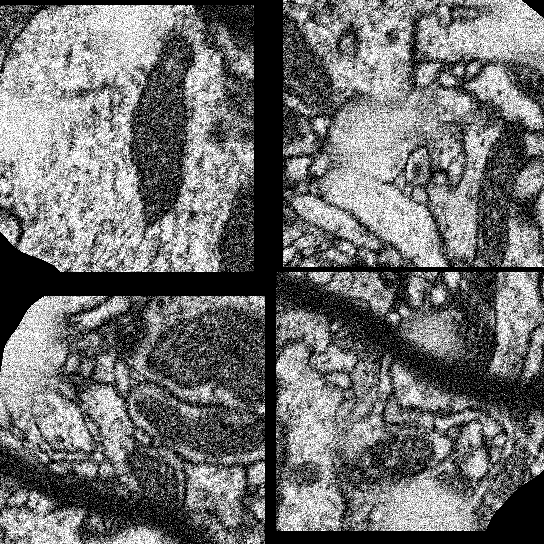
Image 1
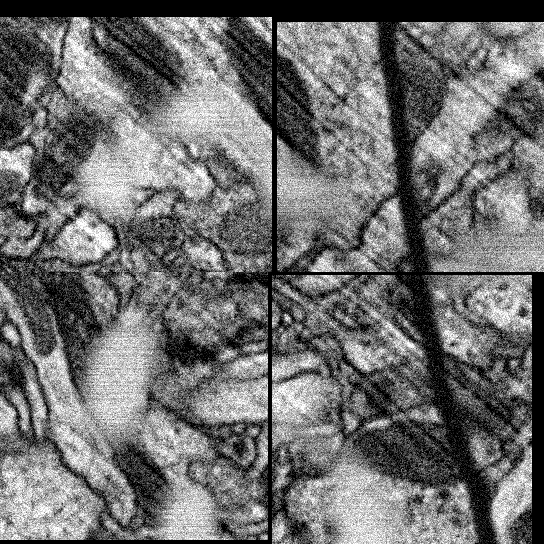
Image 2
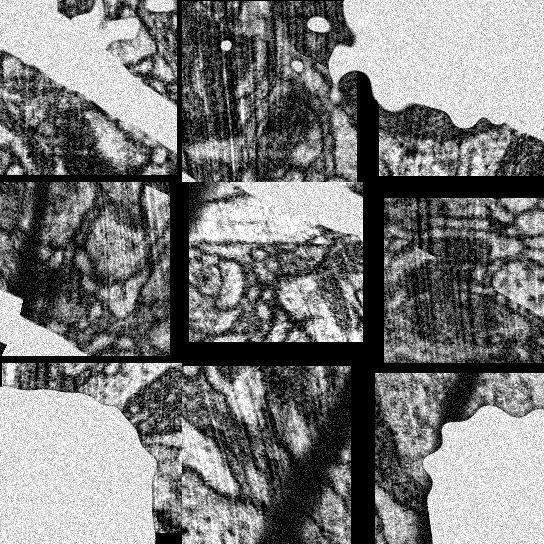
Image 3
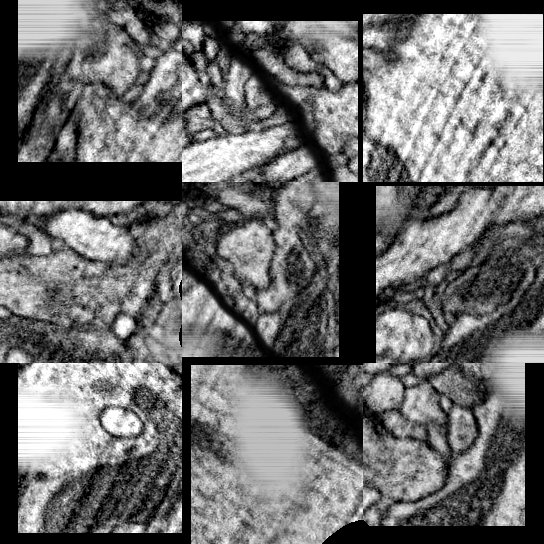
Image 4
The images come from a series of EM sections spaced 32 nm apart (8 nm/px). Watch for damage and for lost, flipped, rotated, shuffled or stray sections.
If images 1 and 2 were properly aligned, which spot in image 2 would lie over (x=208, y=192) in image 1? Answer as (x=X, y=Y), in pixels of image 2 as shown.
(x=196, y=68)

